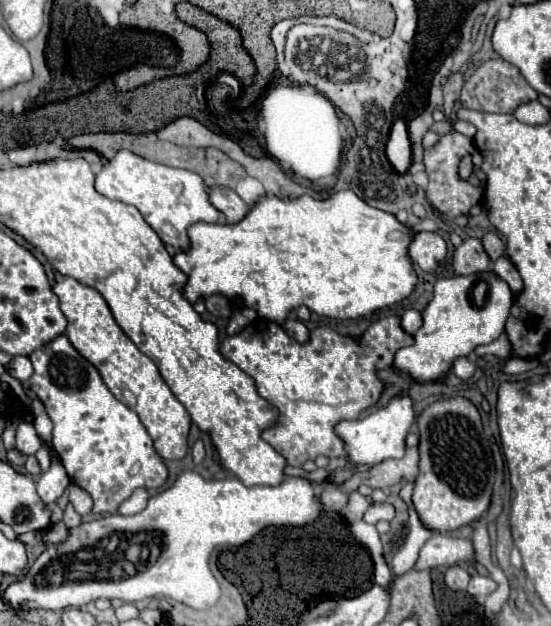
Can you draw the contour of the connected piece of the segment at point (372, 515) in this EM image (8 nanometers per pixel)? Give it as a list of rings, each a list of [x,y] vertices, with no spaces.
[[[388,503],[388,511],[376,511],[374,505],[370,505],[370,509],[364,513],[364,521],[366,523],[378,523],[380,519],[386,519],[390,521],[394,517],[394,507]]]

